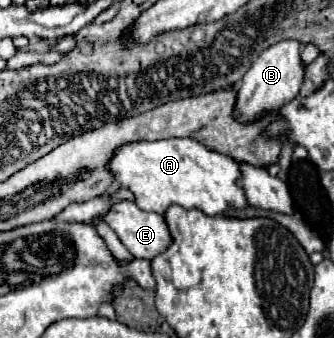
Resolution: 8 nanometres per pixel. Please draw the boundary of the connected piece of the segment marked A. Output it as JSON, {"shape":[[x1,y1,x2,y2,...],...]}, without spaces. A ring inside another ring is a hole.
{"shape":[[169,138,155,142,133,142,121,146,109,170,115,182,129,188,135,194,135,202,141,210,165,214,171,204,183,206,185,210,201,210,207,216,219,216,229,208,247,208,245,190,237,184,241,178,241,168,235,160,221,156,219,152,207,150,197,140,189,138]]}

